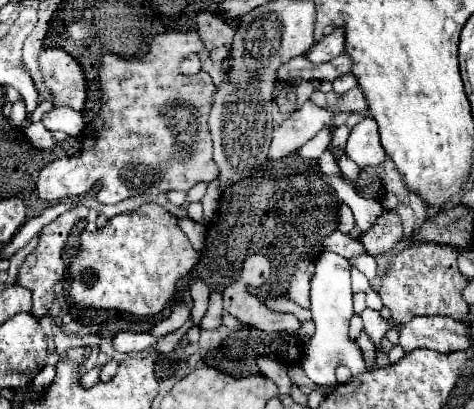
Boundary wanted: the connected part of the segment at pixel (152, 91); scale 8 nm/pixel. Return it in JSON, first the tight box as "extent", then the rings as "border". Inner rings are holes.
{"extent":[38,31,218,205],"border":[[[172,31],[172,33],[162,33],[162,35],[156,35],[154,37],[154,47],[148,49],[146,55],[134,55],[134,57],[120,57],[120,55],[110,55],[110,53],[102,53],[98,59],[100,59],[100,113],[94,117],[94,121],[84,129],[80,141],[82,141],[82,147],[76,155],[72,157],[60,157],[48,165],[42,167],[40,171],[40,177],[38,177],[38,197],[46,203],[60,203],[64,199],[76,199],[76,197],[82,197],[86,195],[94,183],[102,183],[96,199],[100,203],[106,203],[106,205],[112,205],[112,203],[118,203],[122,199],[128,199],[128,197],[134,197],[134,195],[142,195],[142,193],[148,193],[148,195],[158,195],[158,193],[168,193],[168,191],[190,191],[196,183],[200,181],[212,181],[216,175],[218,175],[218,165],[214,163],[212,159],[212,135],[210,135],[210,129],[208,129],[208,117],[210,117],[210,111],[212,111],[212,103],[214,103],[214,95],[216,95],[216,85],[212,83],[212,77],[206,73],[206,71],[200,71],[192,77],[186,77],[180,73],[180,61],[182,57],[194,53],[194,51],[202,51],[204,49],[204,43],[200,39],[200,35],[196,31],[190,31],[190,33],[180,33],[180,31]]]}

